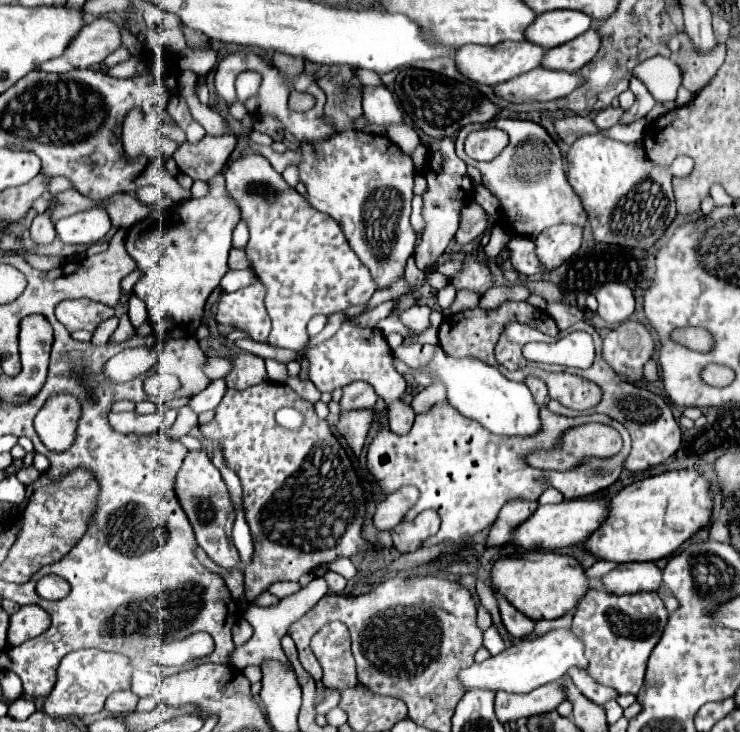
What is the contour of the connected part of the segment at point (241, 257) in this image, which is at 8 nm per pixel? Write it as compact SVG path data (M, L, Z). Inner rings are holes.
M231 250L229 254L229 268L231 270L239 270L239 268L247 268L247 260L245 260L245 250Z

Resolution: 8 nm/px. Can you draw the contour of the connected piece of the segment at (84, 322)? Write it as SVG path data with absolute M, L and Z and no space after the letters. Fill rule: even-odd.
M79 298L79 300L65 300L55 308L55 316L57 320L69 330L87 330L87 332L95 332L97 326L111 318L115 314L113 308L101 304L101 302L93 302L87 298Z

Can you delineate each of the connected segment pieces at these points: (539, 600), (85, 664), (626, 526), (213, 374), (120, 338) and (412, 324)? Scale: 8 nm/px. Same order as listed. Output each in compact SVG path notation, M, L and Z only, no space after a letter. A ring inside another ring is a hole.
M531 550L499 558L491 568L491 588L527 618L555 620L577 606L589 590L589 580L575 558L547 550Z
M77 650L69 652L61 660L57 670L57 684L45 700L45 714L49 716L87 716L103 710L103 704L109 694L117 690L129 690L133 676L133 662L117 652L103 650Z
M693 468L649 476L607 496L607 518L587 536L583 548L597 560L611 560L617 564L655 562L671 556L681 542L707 526L711 508L713 496L709 492L709 482Z
M209 356L207 358L207 366L205 366L205 374L211 378L211 380L217 380L217 378L223 378L231 372L233 364L225 358L215 358L215 356Z
M123 316L123 318L119 320L117 330L111 334L109 342L127 342L129 338L133 338L133 334L135 334L135 328L131 326L129 318L127 318L127 316Z
M413 304L407 310L397 310L397 316L401 318L401 322L405 326L409 326L411 330L415 330L417 334L425 332L429 328L429 316L431 316L431 308L425 304Z

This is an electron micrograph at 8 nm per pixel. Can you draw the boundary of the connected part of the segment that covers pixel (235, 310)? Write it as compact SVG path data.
M259 280L239 292L223 294L217 304L217 322L225 324L225 326L233 326L233 328L243 328L249 334L249 338L253 338L257 342L267 342L267 336L271 332L271 320L267 316L263 300L265 300L265 286Z

